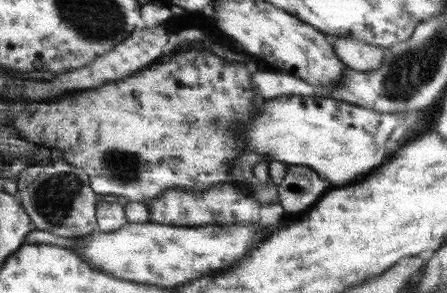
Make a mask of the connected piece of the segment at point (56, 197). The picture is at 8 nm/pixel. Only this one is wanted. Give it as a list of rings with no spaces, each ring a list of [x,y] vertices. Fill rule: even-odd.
[[[57,159],[54,162],[21,166],[18,169],[17,196],[22,200],[36,229],[59,237],[82,238],[99,231],[97,193],[91,185],[91,176],[73,164]]]

